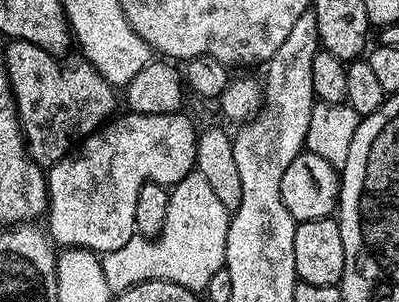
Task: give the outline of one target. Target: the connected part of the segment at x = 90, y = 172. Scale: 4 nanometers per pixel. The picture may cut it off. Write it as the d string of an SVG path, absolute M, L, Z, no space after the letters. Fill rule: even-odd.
M184 113L123 114L109 119L66 157L47 168L46 231L61 248L82 247L85 251L97 253L122 249L122 245L133 242L138 235L134 209L138 206L142 185L175 185L193 174L198 127Z

